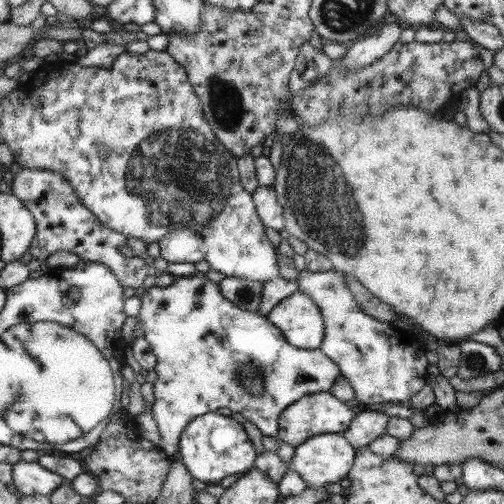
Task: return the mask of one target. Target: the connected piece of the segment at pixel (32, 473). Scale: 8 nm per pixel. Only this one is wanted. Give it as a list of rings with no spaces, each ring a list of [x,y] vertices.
[[[17,462],[12,469],[12,483],[25,496],[51,496],[59,486],[65,484],[63,476],[47,470],[38,462]]]

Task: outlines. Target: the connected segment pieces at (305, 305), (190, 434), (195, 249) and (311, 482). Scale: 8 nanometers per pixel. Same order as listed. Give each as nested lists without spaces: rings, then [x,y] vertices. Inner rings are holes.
[[[298,290],[282,298],[265,317],[282,331],[293,347],[313,350],[322,344],[325,323],[321,311],[313,299]]]
[[[215,412],[195,417],[178,438],[178,453],[181,464],[190,472],[190,476],[207,485],[217,485],[221,478],[245,472],[254,465],[255,451],[247,434],[230,416]]]
[[[182,228],[177,232],[168,232],[157,242],[159,256],[169,262],[191,262],[195,264],[203,258],[205,244],[193,230]]]
[[[339,432],[307,438],[294,449],[289,470],[295,472],[309,488],[317,489],[322,488],[325,484],[335,484],[335,482],[345,479],[353,466],[353,447],[350,442],[347,442],[345,435]]]

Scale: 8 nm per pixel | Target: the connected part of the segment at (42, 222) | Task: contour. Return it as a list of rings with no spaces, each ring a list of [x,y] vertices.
[[[35,167],[21,168],[10,179],[10,191],[34,214],[38,234],[33,245],[28,250],[32,258],[47,260],[59,250],[67,250],[79,256],[82,260],[98,262],[110,268],[118,277],[124,288],[139,288],[147,278],[151,278],[151,264],[143,258],[131,258],[120,252],[127,244],[127,236],[107,228],[89,210],[75,187],[61,173],[38,169]]]

